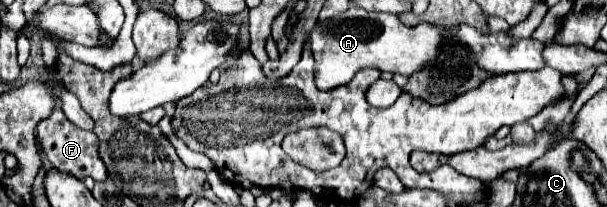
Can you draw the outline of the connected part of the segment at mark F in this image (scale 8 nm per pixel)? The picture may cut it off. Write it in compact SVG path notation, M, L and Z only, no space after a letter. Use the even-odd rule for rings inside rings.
M56 107L48 119L38 123L36 137L38 137L38 145L40 145L42 153L48 157L48 161L58 171L66 171L78 179L84 179L88 175L94 179L108 179L106 165L102 163L102 157L98 155L98 137L92 131L74 127L74 123L70 123L66 119L66 115L60 107Z

